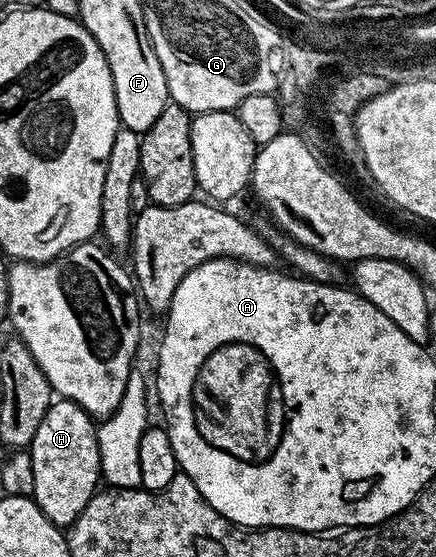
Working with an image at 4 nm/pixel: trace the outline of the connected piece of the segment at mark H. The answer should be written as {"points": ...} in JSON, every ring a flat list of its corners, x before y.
{"points":[[56,399,35,430,27,451,35,479,32,499,52,524,68,528,86,509,101,482,101,455,94,419,77,403]]}

